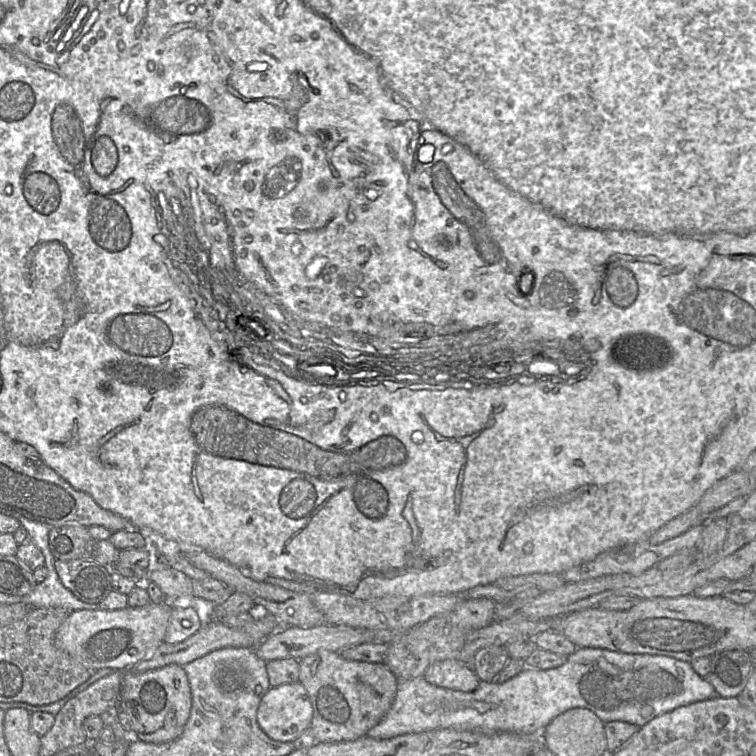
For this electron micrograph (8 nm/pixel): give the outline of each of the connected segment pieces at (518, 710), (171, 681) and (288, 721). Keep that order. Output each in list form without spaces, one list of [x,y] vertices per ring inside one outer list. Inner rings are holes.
[[[577,648],[567,661],[548,670],[526,667],[504,683],[481,682],[472,692],[435,686],[424,676],[398,681],[395,699],[385,717],[366,735],[389,739],[403,734],[420,733],[440,728],[478,731],[482,733],[512,732],[525,735],[541,734],[558,715],[573,708],[586,708],[604,723],[627,722],[641,728],[652,719],[674,709],[716,696],[712,684],[699,676],[691,664],[672,657],[650,654],[627,654],[602,648]]]
[[[169,664],[142,673],[123,671],[118,707],[130,717],[133,738],[154,744],[175,740],[182,734],[192,707],[191,689],[183,667]]]
[[[300,682],[270,687],[257,709],[257,723],[271,739],[293,742],[310,727],[313,707]]]

